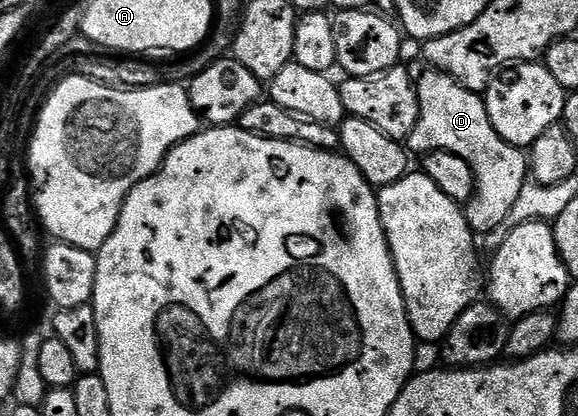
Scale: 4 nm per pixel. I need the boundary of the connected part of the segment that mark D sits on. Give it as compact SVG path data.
M425 59L409 61L408 67L416 74L414 89L420 102L420 118L408 141L409 151L447 152L464 158L474 171L474 195L464 204L466 220L476 234L496 230L508 218L516 198L520 198L520 190L528 183L527 153L496 134L496 126L488 118L486 101L479 93L468 90L438 68L429 67Z

